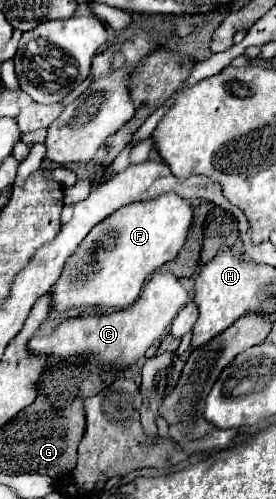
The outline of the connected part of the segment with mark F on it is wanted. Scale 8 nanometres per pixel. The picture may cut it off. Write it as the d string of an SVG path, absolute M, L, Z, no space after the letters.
M161 194L151 202L131 202L107 216L79 244L67 260L59 282L51 288L53 310L69 312L89 306L127 308L143 288L143 282L165 262L177 258L193 220L193 208L179 194Z

